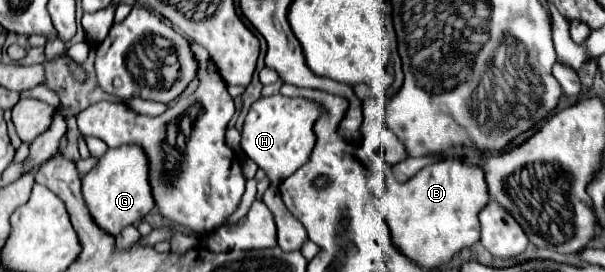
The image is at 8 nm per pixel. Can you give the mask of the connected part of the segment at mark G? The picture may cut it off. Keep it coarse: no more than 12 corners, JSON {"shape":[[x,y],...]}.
{"shape":[[108,148],[82,178],[102,230],[118,236],[154,208],[148,156]]}

